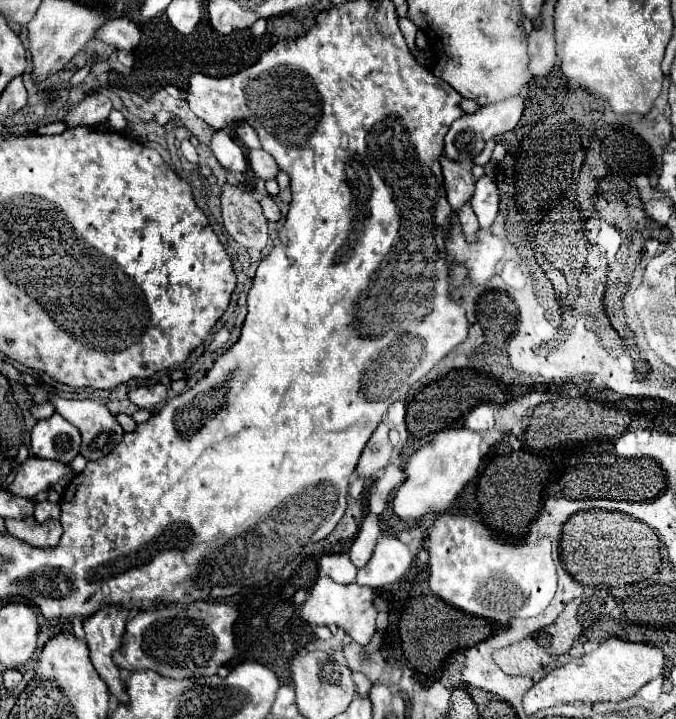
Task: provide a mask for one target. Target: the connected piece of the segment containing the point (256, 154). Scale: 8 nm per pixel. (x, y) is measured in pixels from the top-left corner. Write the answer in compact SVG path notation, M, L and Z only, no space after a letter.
M261 148L259 150L249 150L249 166L255 172L255 176L259 176L263 180L275 178L279 174L279 168L277 168L275 160L271 158L271 154L261 150Z

